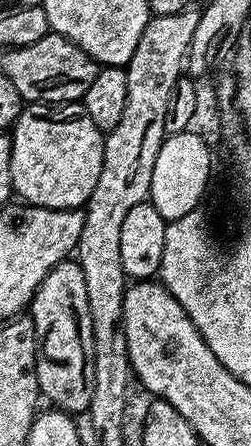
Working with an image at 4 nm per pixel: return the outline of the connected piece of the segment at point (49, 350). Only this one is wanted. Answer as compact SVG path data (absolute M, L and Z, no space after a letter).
M65 260L46 272L46 280L38 284L32 298L30 317L36 337L36 371L41 395L56 405L53 407L69 415L76 416L79 410L80 413L87 411L90 396L94 396L94 340L90 328L90 304L86 304L86 276L82 276L79 262Z

